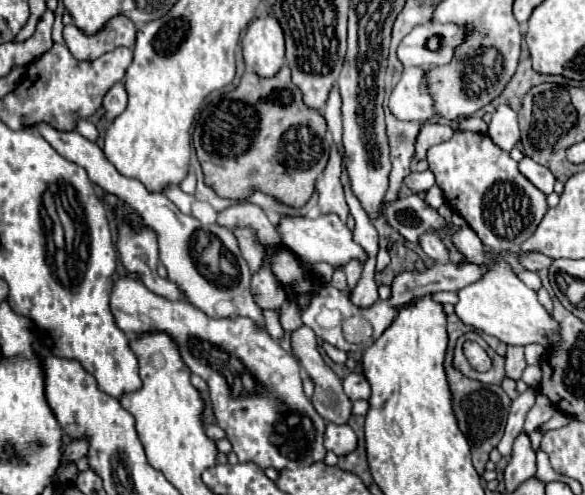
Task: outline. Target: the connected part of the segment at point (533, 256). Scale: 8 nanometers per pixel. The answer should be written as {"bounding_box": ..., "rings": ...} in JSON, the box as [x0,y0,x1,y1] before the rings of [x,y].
{"bounding_box":[520,253,552,271],"rings":[[[526,253],[526,255],[520,255],[520,259],[522,259],[522,265],[526,269],[530,269],[530,271],[548,269],[550,263],[552,263],[552,259],[546,257],[546,255],[542,255],[542,253]]]}

